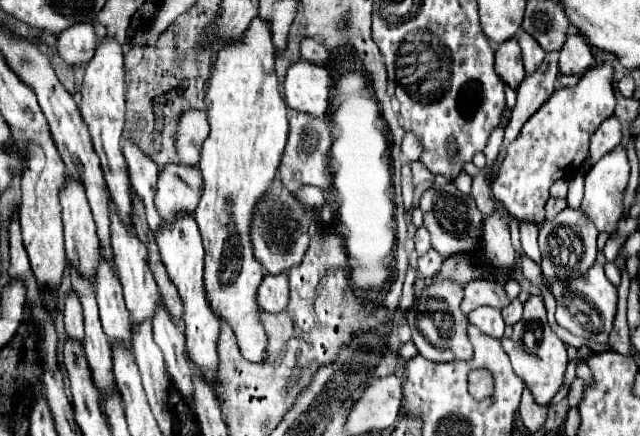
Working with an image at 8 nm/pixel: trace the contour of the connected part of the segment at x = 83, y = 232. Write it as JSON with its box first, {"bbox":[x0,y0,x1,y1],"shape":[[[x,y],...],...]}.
{"bbox":[59,176,99,280],"shape":[[[65,176],[63,190],[59,192],[61,216],[65,228],[65,252],[67,260],[73,262],[89,280],[95,276],[99,238],[95,234],[95,222],[91,218],[91,208],[87,206],[87,196],[79,182],[71,182]]]}

